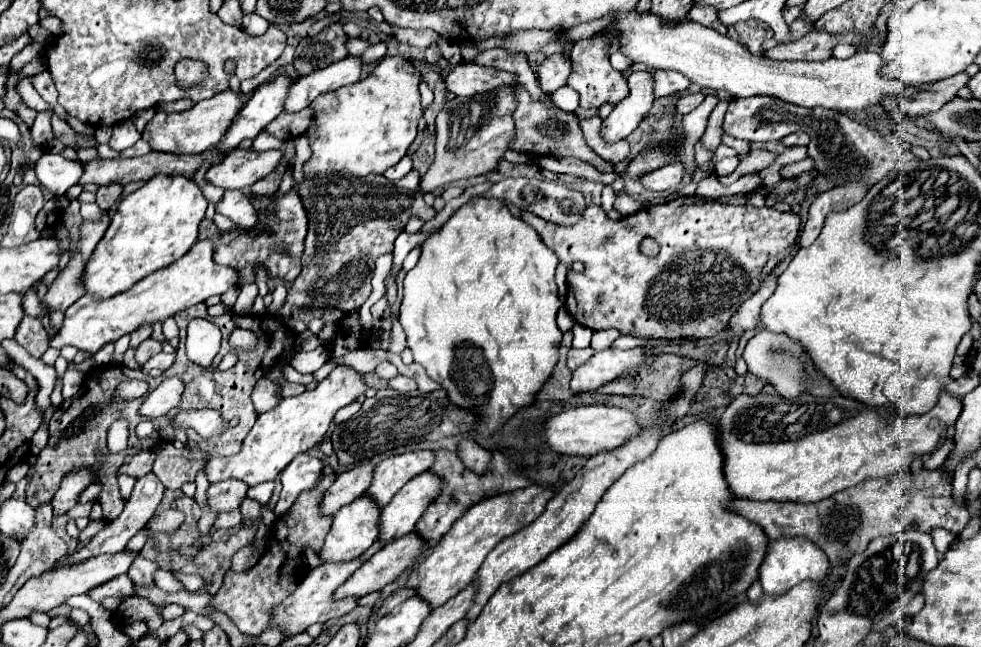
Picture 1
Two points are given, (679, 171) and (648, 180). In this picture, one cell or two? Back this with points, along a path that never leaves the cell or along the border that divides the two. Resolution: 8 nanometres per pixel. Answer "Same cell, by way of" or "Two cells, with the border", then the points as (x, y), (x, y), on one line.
Same cell, by way of (663, 175)

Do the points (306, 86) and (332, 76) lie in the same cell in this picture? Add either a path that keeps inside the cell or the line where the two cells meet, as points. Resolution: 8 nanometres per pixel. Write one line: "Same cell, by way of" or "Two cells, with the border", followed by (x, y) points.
Same cell, by way of (317, 80)

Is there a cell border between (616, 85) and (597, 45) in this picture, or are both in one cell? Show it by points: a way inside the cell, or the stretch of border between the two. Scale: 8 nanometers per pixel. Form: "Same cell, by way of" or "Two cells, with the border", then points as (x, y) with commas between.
Same cell, by way of (615, 79), (604, 82)

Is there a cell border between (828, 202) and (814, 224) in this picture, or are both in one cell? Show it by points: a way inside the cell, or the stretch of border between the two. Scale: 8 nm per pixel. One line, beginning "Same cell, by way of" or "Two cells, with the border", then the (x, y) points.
Same cell, by way of (816, 207)

